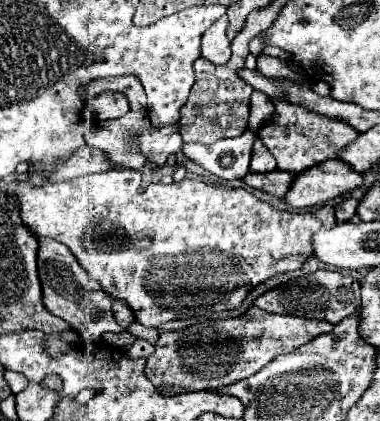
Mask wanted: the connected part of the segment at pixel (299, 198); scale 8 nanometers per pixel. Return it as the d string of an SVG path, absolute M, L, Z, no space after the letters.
M326 160L298 174L290 192L286 194L286 202L296 208L320 206L334 198L352 194L354 190L362 188L362 182L364 174L354 172L354 168L350 168L350 164L344 160Z

